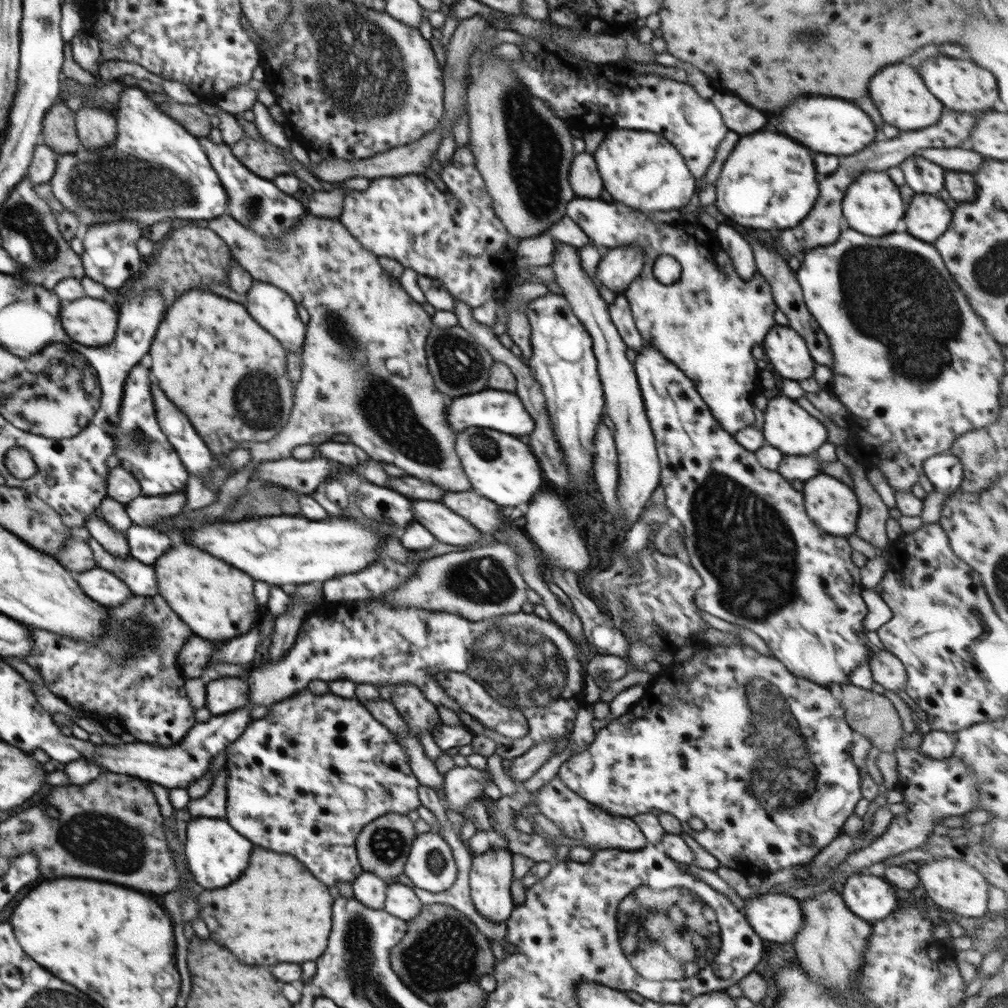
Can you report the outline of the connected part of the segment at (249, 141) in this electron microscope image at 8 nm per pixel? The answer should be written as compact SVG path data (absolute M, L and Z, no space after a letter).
M244 137L232 146L232 151L250 172L260 178L272 180L276 175L293 174L277 147L266 143L264 139Z

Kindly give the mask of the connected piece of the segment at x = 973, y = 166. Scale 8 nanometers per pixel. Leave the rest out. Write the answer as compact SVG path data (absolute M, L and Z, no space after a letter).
M926 148L916 152L922 158L928 158L930 162L936 162L946 171L960 171L974 173L985 161L985 157L974 150L962 150L962 148Z

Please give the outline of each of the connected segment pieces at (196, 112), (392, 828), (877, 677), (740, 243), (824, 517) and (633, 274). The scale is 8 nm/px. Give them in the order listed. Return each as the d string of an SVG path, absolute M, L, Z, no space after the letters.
M159 99L158 106L174 120L177 120L190 134L196 137L208 137L211 133L211 115L206 114L200 106L177 101L165 102Z
M388 812L366 824L356 838L356 850L363 870L371 871L380 878L392 878L402 874L412 843L417 836L414 823L406 814Z
M876 650L869 665L875 682L883 686L885 690L892 690L896 694L907 687L907 672L903 662L889 650Z
M720 224L717 230L718 234L715 233L715 236L718 238L721 248L724 248L724 252L730 256L736 272L742 280L750 282L757 273L757 265L753 250L750 250L750 244L742 238L740 232L736 232L730 226Z
M825 472L818 473L814 478L803 482L801 491L805 501L807 515L828 534L846 537L856 532L860 504L852 488L846 483L827 475Z
M638 245L610 249L601 258L595 275L598 276L598 282L614 294L624 294L641 273L644 262L644 252Z

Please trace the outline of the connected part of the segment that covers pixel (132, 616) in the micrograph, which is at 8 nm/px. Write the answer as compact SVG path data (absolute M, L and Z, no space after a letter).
M132 595L129 596L129 599L126 599L122 604L118 606L109 606L107 607L107 616L109 619L105 626L105 635L103 637L98 637L93 643L90 641L76 642L73 638L66 638L59 634L52 634L45 630L38 630L38 628L32 628L32 625L25 625L25 627L32 632L29 634L31 636L31 642L33 642L33 647L31 651L25 656L25 661L35 670L40 676L44 679L45 686L53 692L56 697L65 701L70 707L82 707L86 713L98 713L100 715L110 716L111 720L118 720L122 722L122 726L126 726L126 733L134 736L136 742L144 742L148 744L153 744L154 746L174 746L175 744L180 744L182 739L186 737L186 734L197 724L195 719L195 711L192 709L190 698L188 697L187 692L185 691L185 682L183 678L180 678L181 673L178 672L178 668L172 668L172 664L176 664L176 654L182 650L184 642L192 636L190 628L170 610L170 606L164 602L162 596L140 596Z

